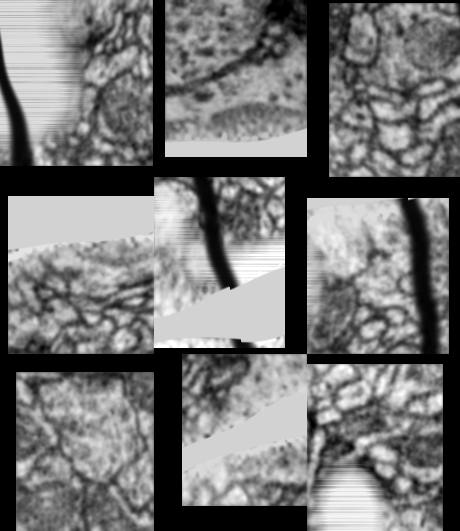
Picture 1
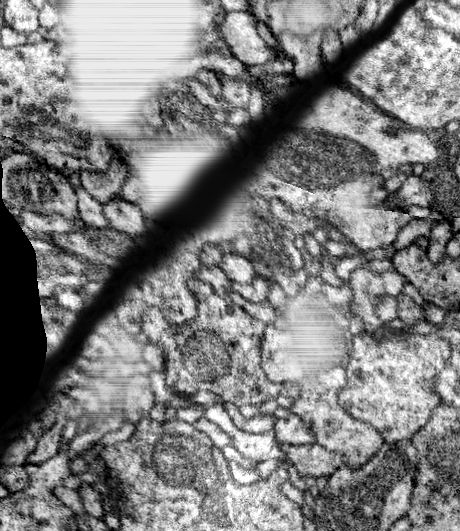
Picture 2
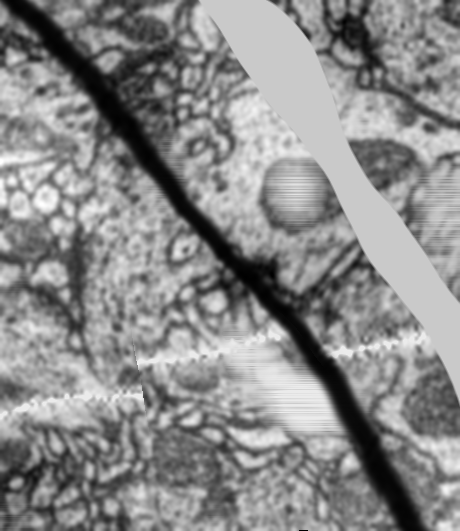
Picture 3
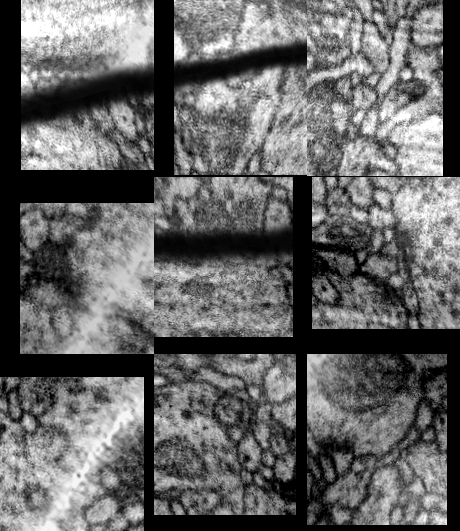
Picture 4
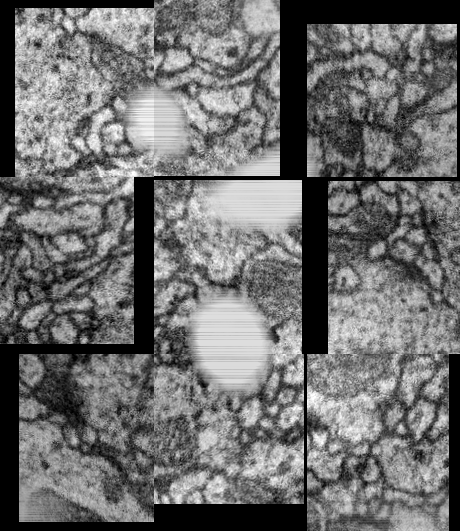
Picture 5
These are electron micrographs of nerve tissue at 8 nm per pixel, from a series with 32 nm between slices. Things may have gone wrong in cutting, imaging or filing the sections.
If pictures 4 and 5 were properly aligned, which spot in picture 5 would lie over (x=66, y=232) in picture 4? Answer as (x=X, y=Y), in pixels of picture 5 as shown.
(x=62, y=366)

